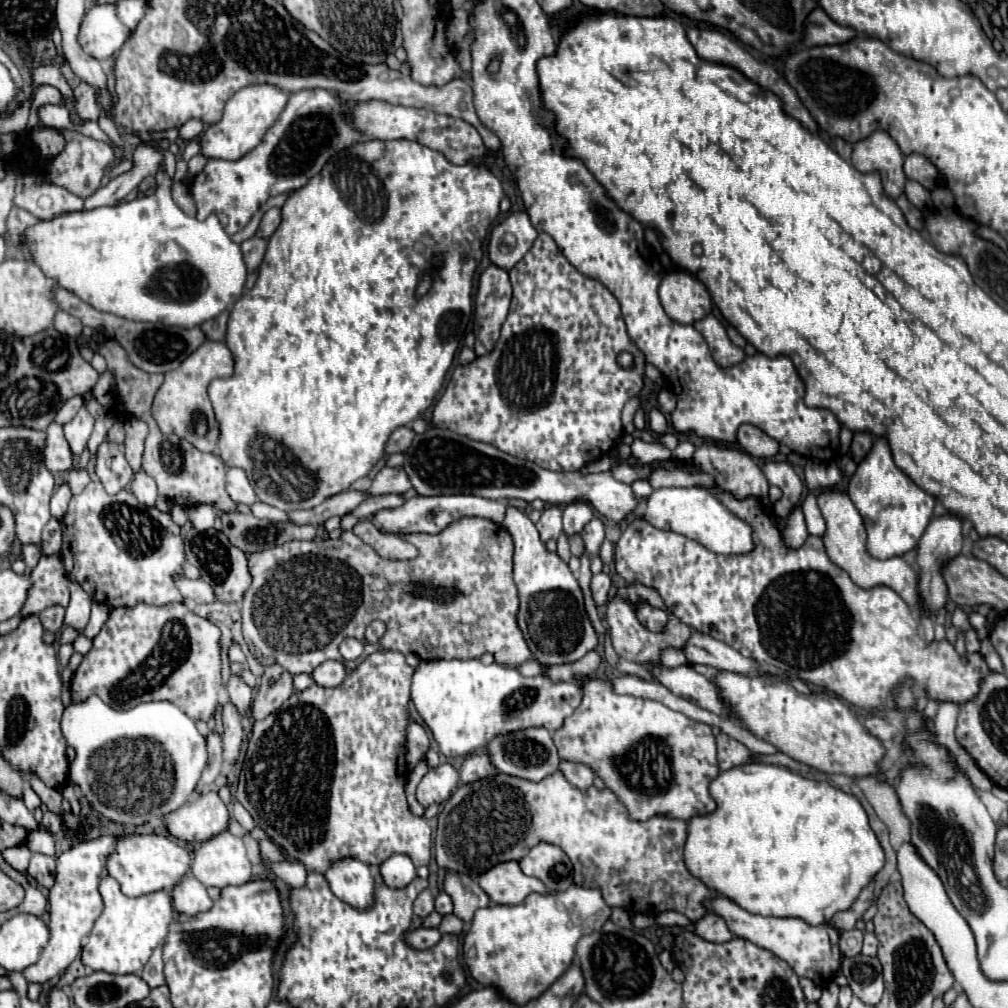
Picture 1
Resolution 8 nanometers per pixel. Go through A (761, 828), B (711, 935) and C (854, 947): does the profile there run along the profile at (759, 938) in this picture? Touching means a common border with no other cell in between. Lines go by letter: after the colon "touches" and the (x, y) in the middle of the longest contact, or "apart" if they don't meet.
A: touches (767, 915)
B: touches (723, 920)
C: touches (839, 945)

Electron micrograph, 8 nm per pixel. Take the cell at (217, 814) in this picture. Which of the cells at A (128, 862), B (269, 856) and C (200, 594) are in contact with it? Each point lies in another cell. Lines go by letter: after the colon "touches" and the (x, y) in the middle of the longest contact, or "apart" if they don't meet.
A: touches (177, 839)
B: apart
C: apart

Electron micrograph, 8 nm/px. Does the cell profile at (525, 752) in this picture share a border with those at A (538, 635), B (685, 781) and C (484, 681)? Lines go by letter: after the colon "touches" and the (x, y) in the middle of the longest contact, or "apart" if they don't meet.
A: apart
B: touches (555, 746)
C: touches (518, 731)

